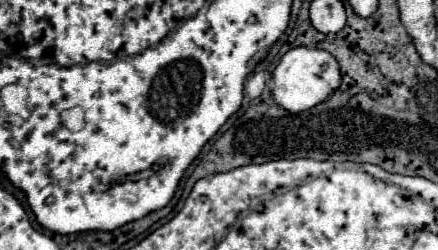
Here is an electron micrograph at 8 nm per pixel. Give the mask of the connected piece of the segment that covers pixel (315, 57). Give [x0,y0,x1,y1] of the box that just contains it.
[272,46,342,114]

